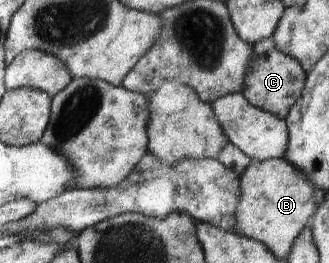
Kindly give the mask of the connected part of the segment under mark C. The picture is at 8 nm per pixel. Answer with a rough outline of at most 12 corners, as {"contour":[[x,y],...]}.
{"contour":[[273,39],[253,45],[242,95],[287,119],[304,92],[300,61]]}

